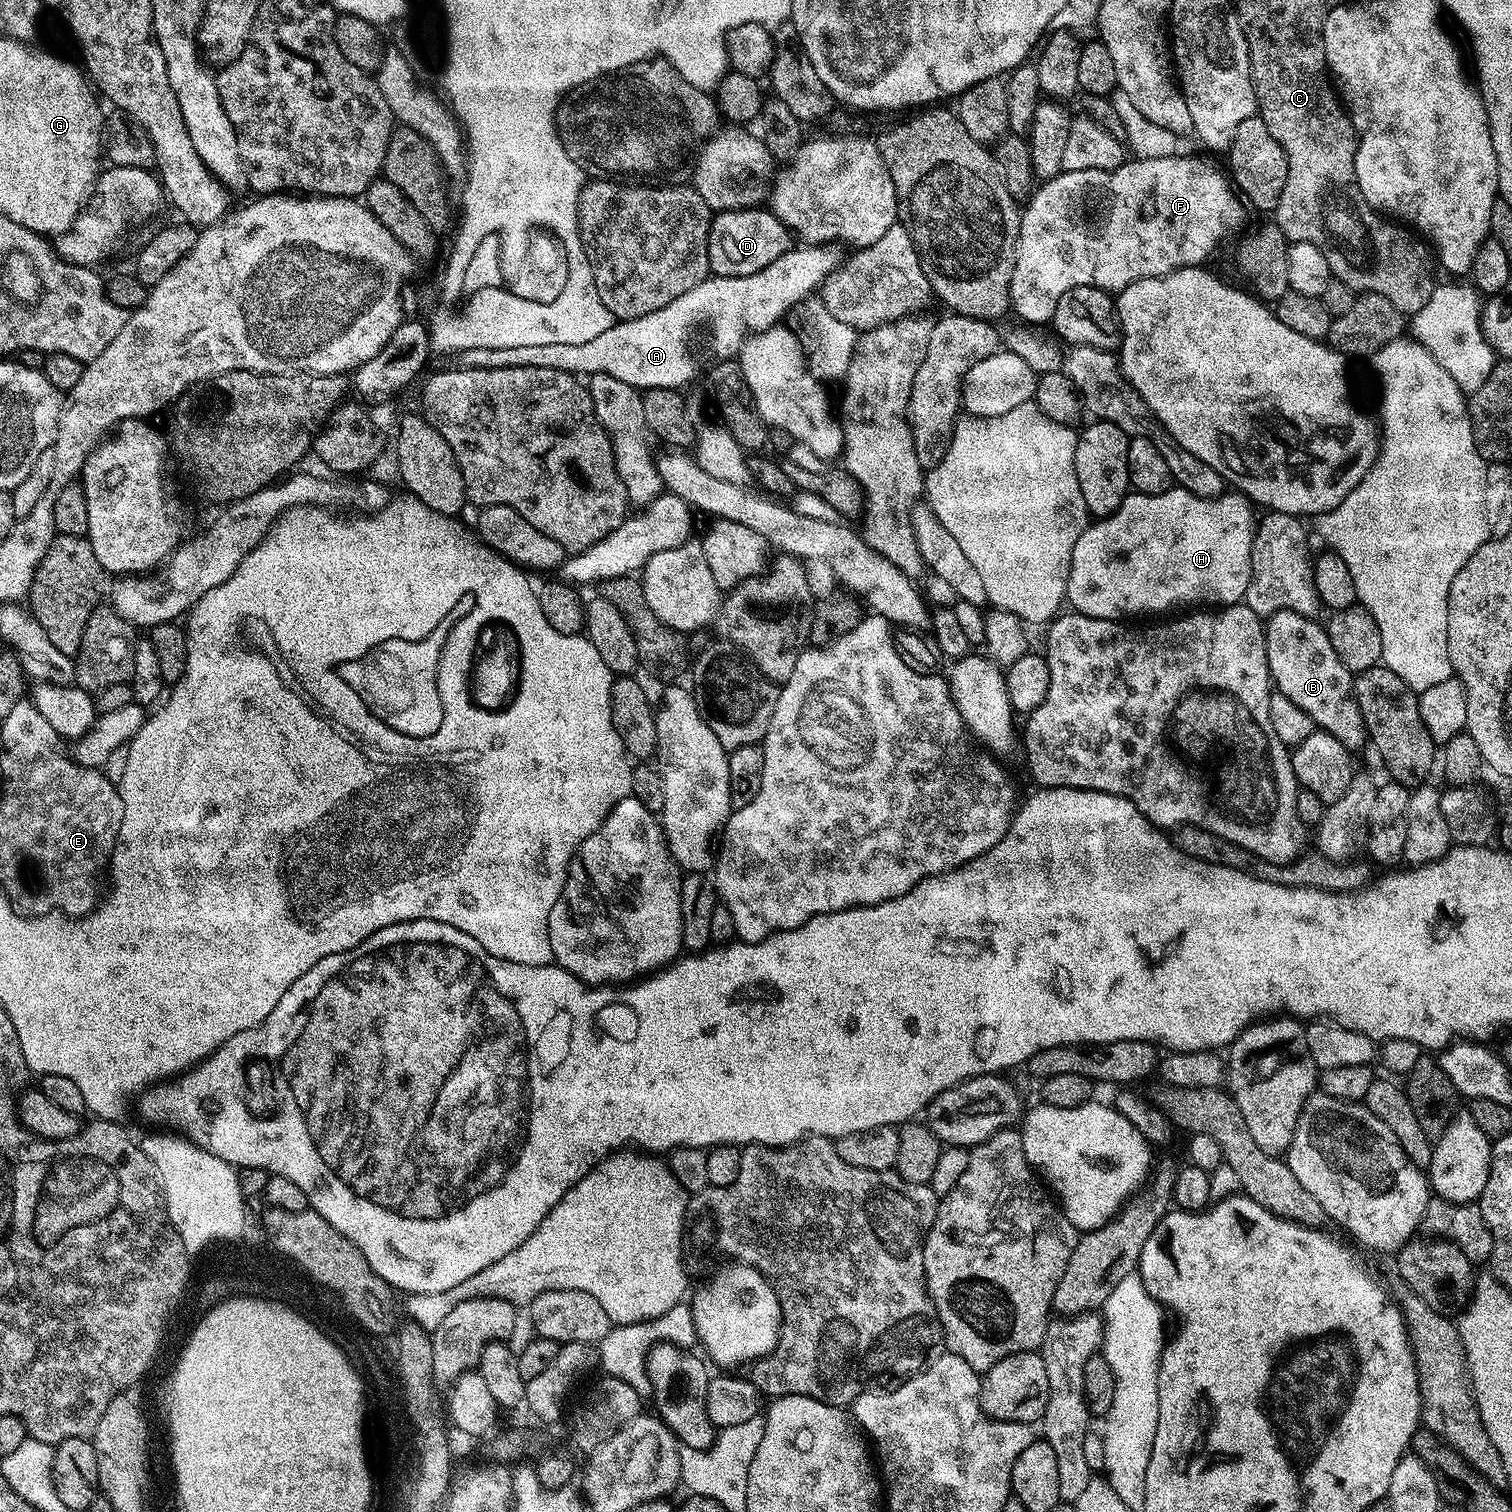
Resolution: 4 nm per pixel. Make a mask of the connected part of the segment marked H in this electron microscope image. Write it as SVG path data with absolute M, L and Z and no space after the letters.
M1173 486L1169 492L1153 496L1141 492L1125 496L1114 514L1089 523L1082 538L1074 542L1066 593L1067 603L1072 603L1071 611L1090 618L1123 621L1128 618L1124 616L1168 612L1183 604L1227 606L1241 603L1252 577L1252 540L1256 536L1256 524L1248 497L1231 491L1210 498Z

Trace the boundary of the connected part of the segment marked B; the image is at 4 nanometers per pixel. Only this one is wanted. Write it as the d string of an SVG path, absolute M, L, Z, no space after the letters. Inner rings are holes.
M1280 610L1267 617L1264 641L1268 651L1268 675L1275 691L1290 698L1298 710L1306 710L1317 729L1334 734L1342 746L1357 750L1366 744L1362 714L1352 695L1354 673L1340 661L1334 646L1330 646L1327 627L1319 619Z

